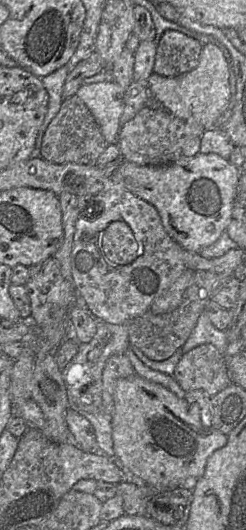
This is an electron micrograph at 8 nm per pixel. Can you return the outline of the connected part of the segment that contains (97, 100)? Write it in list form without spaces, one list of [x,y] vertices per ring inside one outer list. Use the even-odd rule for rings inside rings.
[[[114,82],[83,84],[76,96],[87,106],[108,145],[116,144],[124,111],[124,92]]]

